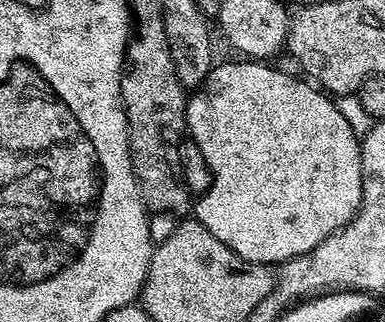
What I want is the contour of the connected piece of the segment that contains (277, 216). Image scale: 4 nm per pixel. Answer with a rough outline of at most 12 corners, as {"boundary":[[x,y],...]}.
{"boundary":[[216,63],[185,128],[193,216],[278,266],[363,201],[361,140],[314,83]]}

